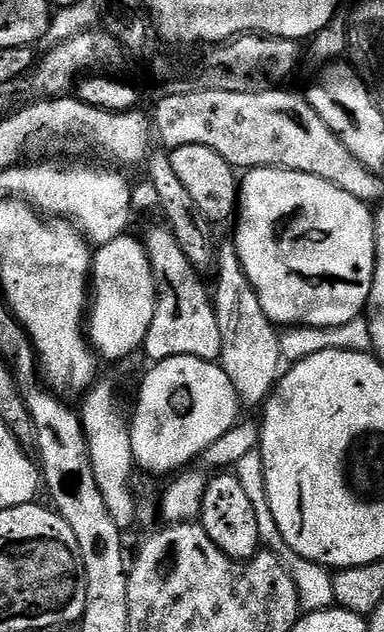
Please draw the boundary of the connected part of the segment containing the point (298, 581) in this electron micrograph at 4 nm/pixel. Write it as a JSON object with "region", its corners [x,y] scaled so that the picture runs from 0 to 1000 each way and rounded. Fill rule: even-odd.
{"region":[[[674,712],[641,717],[641,723],[630,723],[630,729],[615,733],[609,750],[620,755],[620,761],[630,761],[630,775],[648,783],[651,793],[661,793],[661,812],[672,818],[672,843],[677,845],[680,861],[695,870],[719,873],[737,884],[742,897],[750,899],[755,913],[776,932],[784,968],[846,967],[854,960],[867,959],[875,946],[870,945],[870,926],[865,924],[865,910],[859,908],[857,899],[831,897],[823,891],[797,888],[784,878],[766,877],[740,859],[740,851],[724,837],[724,831],[714,824],[714,812],[703,805],[698,788],[693,786],[688,722],[677,718]]]}

